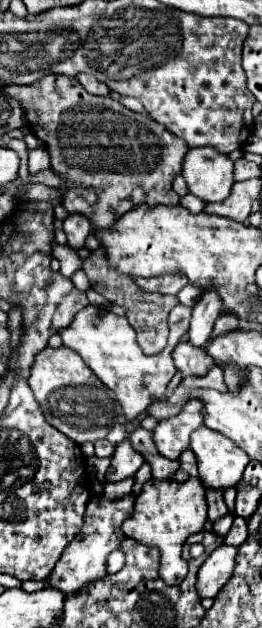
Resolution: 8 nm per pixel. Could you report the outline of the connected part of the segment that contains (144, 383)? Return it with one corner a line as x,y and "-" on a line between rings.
177,304
171,310
171,314
169,314
169,328
171,328
169,342
167,342
165,350
157,356
145,356
139,350
135,330
127,322
127,318
115,316
107,308
87,306
85,314
77,314
73,318
73,322
67,326
67,330
61,330
59,334
63,338
63,344
67,348
75,350
83,358
83,362
95,372
95,376
117,394
123,416
127,420
133,420
165,394
169,380
175,376
177,370
171,362
171,350
181,340
181,336
189,330
189,318
191,318
189,306

